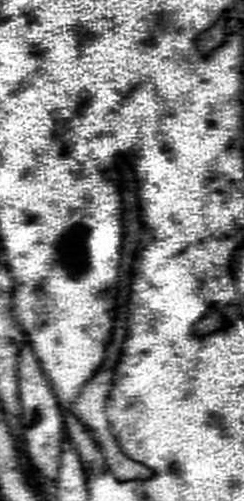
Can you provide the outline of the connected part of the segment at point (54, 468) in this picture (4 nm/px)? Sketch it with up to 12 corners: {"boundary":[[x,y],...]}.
{"boundary":[[33,349],[18,361],[20,442],[53,480],[68,438],[54,385]]}

